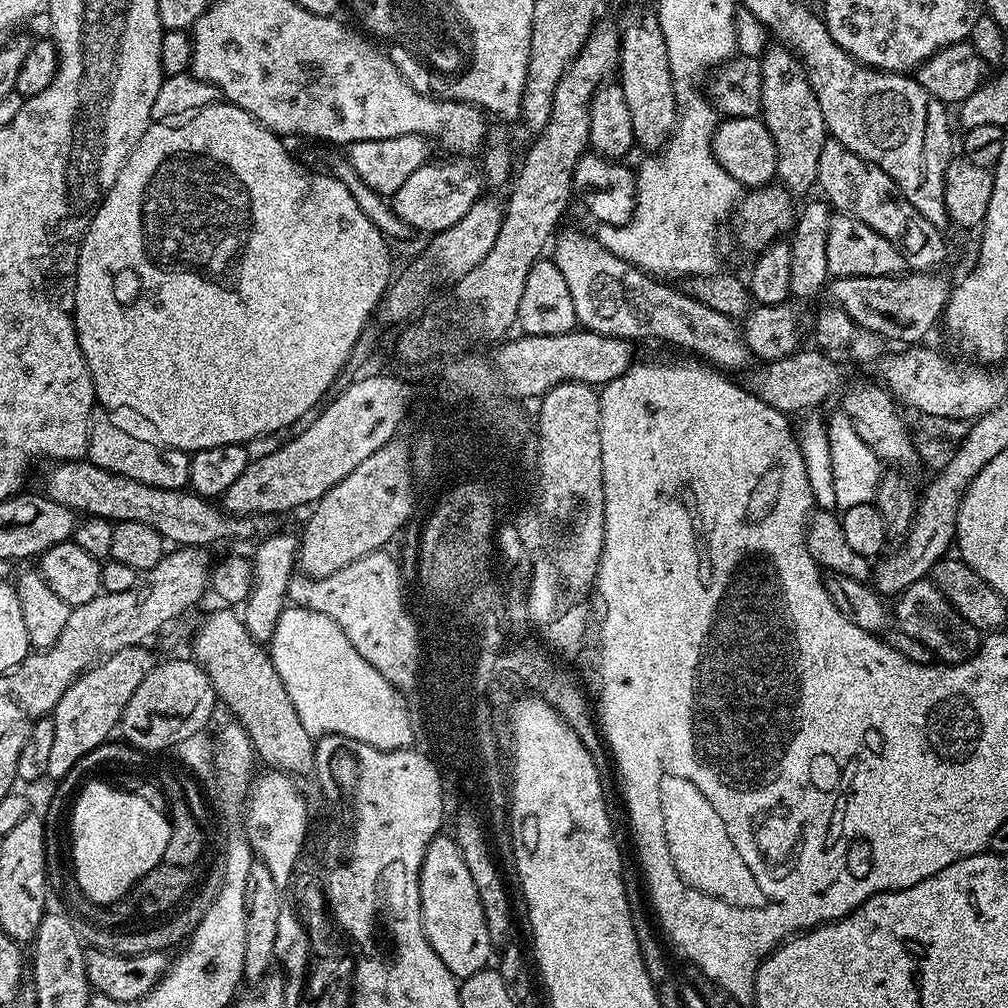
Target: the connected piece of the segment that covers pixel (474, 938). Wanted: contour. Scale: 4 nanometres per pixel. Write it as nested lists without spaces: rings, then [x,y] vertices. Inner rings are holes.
[[[451,835],[434,837],[422,858],[420,909],[426,938],[430,946],[434,946],[434,954],[446,962],[446,970],[450,970],[452,976],[463,978],[489,967],[491,960],[488,959],[494,945],[486,930],[486,914],[482,914],[482,902],[474,878],[470,878],[466,858],[462,858],[462,852]]]

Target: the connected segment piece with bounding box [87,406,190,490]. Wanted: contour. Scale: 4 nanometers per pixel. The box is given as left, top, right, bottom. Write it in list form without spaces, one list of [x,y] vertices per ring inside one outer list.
[[[103,406],[93,407],[92,416],[88,419],[88,454],[87,459],[102,470],[110,470],[114,474],[122,474],[126,478],[134,478],[138,482],[166,490],[187,489],[189,487],[190,456],[180,448],[169,448],[155,439],[143,440],[132,432],[127,432],[120,424],[111,420],[109,409]]]

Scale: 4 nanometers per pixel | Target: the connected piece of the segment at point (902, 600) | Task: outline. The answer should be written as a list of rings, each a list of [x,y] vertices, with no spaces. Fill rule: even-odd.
[[[931,579],[914,582],[894,600],[895,627],[905,631],[915,641],[929,648],[933,657],[944,664],[961,664],[980,651],[982,634],[970,622],[966,622],[950,606],[950,602],[941,594]]]

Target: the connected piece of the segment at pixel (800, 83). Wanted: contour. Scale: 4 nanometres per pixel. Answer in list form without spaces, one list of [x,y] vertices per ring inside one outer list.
[[[769,47],[759,57],[762,66],[762,106],[760,111],[766,127],[776,143],[778,166],[776,174],[779,183],[800,198],[811,188],[817,187],[818,158],[822,158],[822,146],[830,139],[826,122],[822,118],[822,106],[814,98],[814,90],[799,56],[791,48]]]

